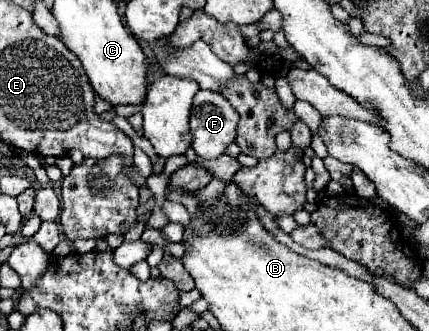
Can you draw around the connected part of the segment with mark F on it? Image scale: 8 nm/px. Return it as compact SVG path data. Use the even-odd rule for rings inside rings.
M198 90L192 104L190 130L194 134L192 148L204 158L212 160L224 154L226 146L236 138L238 112L230 102L212 90Z

